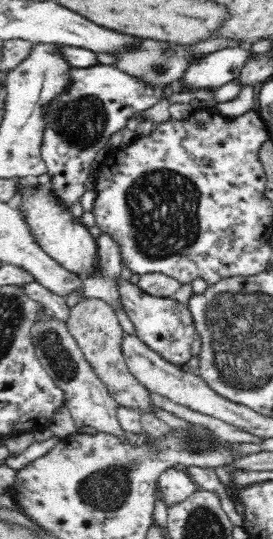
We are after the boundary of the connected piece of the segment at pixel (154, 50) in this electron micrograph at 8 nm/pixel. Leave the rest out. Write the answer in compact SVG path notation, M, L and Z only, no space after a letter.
M216 37L202 40L194 44L176 44L172 42L164 42L156 39L140 39L138 44L134 46L128 46L128 48L118 48L116 52L110 53L114 61L114 65L122 72L136 77L138 81L142 81L144 85L154 85L154 87L169 87L170 89L180 83L184 72L188 68L189 64L196 58L200 58L216 50L222 50L223 48L238 47L236 41L228 41L228 39L217 39Z

